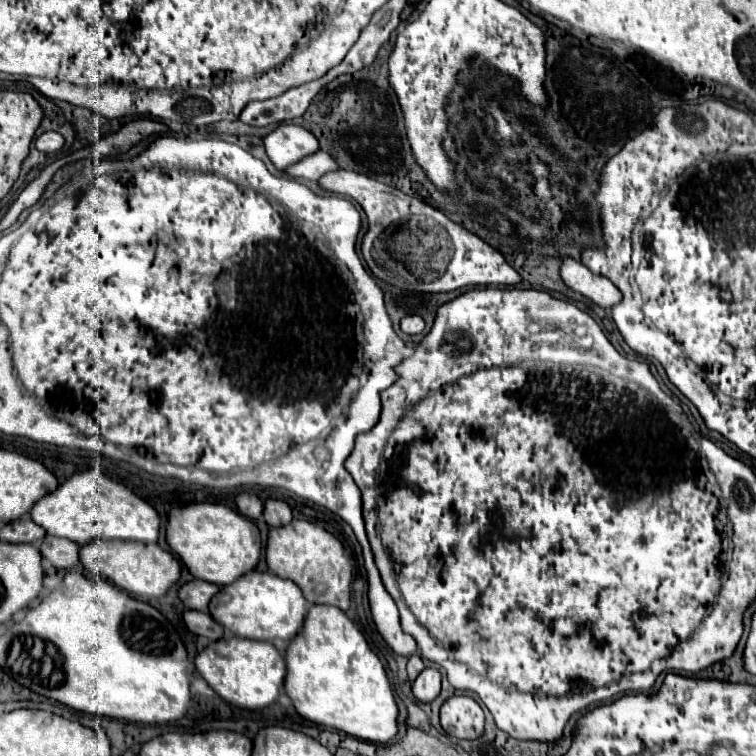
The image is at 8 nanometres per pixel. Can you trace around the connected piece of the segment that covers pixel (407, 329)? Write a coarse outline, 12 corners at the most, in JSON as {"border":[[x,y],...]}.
{"border":[[419,315],[401,319],[401,331],[407,335],[421,333],[425,323]]}

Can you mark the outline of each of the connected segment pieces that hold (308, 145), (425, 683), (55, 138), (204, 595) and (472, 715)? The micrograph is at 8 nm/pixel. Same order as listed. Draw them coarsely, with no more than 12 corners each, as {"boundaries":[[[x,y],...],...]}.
{"boundaries":[[[281,123],[263,139],[279,171],[319,151],[315,135]],[[423,669],[411,691],[419,703],[431,703],[441,691],[441,673]],[[55,131],[39,135],[35,147],[43,153],[59,151],[65,143]],[[193,579],[177,595],[185,607],[207,611],[217,585]],[[475,699],[443,703],[439,723],[447,735],[473,741],[485,715]]]}

